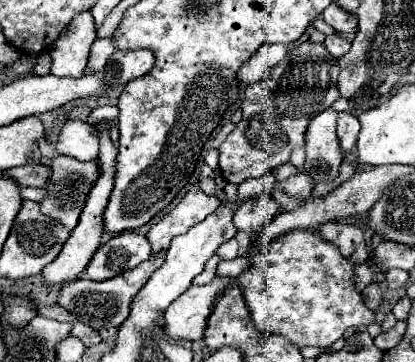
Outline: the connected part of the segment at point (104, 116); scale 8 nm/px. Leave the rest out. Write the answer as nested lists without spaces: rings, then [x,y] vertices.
[[[101,106],[101,108],[95,108],[91,110],[87,122],[91,124],[91,120],[117,120],[117,114],[119,114],[119,108],[117,106]]]

